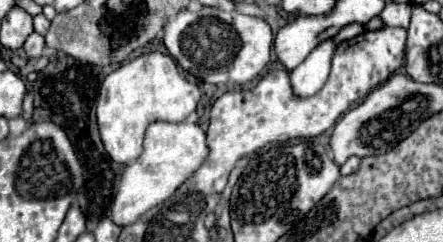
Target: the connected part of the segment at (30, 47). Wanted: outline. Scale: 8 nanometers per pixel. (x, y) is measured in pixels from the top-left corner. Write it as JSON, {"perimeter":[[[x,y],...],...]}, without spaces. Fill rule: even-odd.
{"perimeter":[[[32,33],[24,43],[24,51],[28,59],[38,59],[44,53],[44,37],[38,33]]]}

